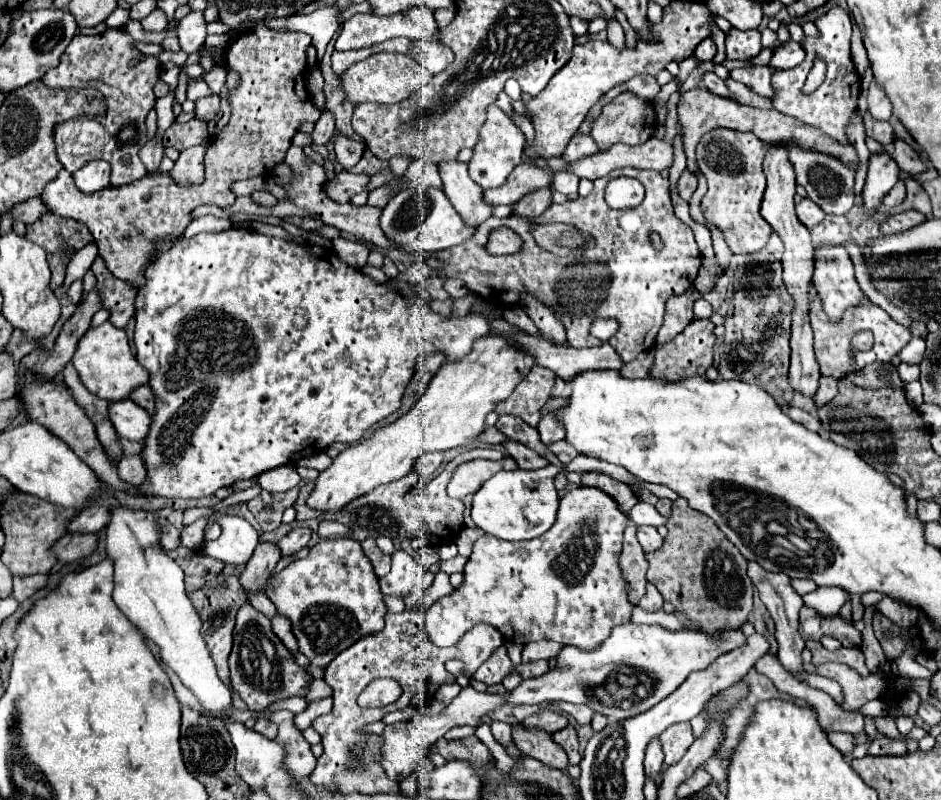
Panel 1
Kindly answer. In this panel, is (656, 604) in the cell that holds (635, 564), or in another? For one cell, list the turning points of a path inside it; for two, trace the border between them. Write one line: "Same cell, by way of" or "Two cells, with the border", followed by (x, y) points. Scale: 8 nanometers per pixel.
Two cells, with the border (637, 606), (638, 601), (641, 601), (641, 598), (644, 596), (647, 582)

